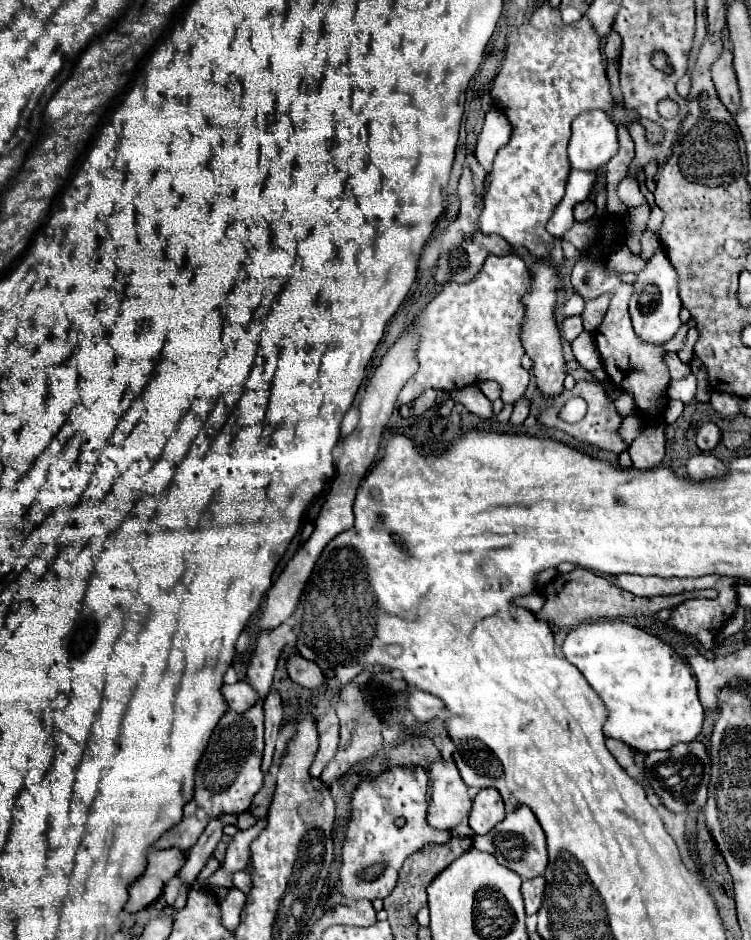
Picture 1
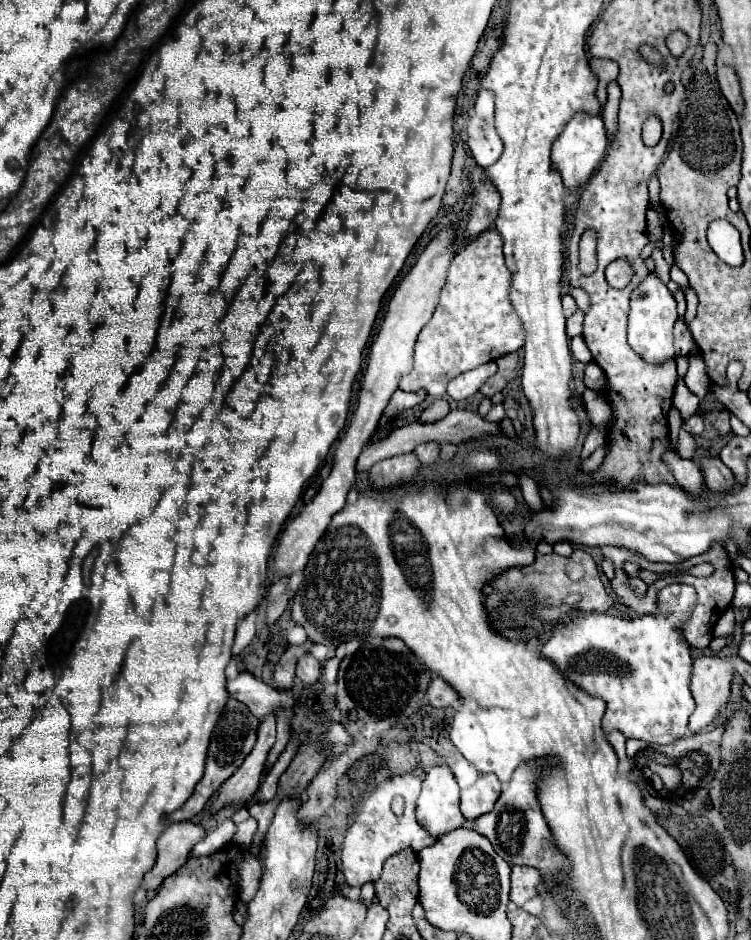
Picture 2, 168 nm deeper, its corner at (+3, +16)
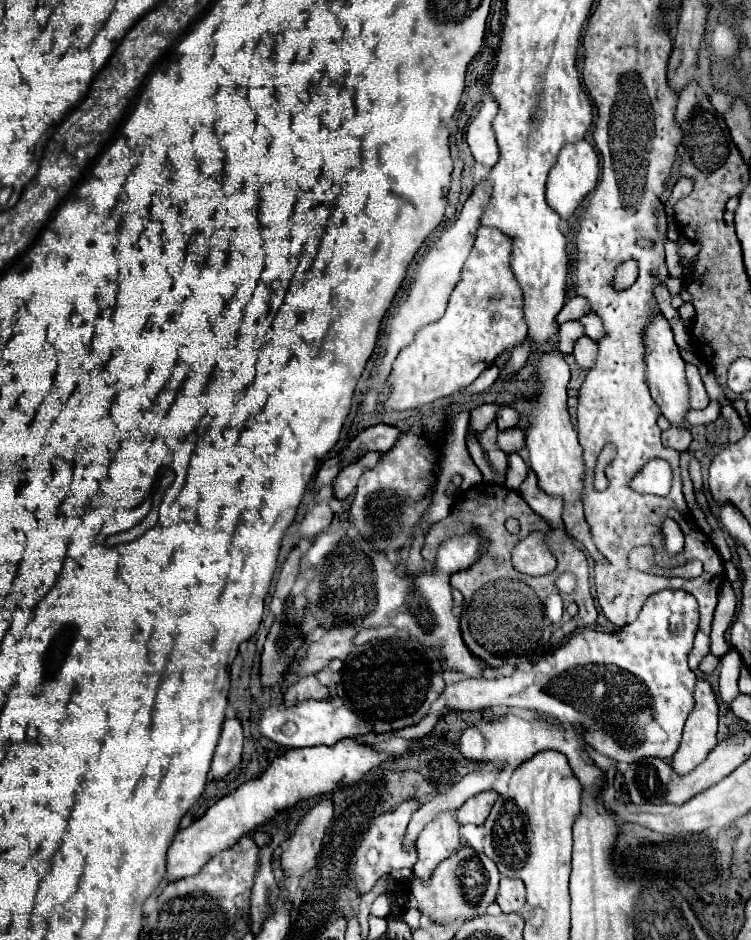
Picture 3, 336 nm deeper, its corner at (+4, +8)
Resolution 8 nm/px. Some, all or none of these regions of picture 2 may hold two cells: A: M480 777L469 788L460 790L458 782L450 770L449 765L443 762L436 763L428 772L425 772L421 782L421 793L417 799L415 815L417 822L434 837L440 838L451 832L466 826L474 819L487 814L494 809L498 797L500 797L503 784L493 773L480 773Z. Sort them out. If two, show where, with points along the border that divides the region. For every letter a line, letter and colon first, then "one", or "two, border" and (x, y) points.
A: two, border (461, 790), (459, 794), (459, 810), (467, 821)

